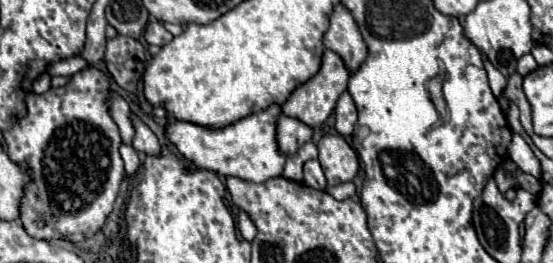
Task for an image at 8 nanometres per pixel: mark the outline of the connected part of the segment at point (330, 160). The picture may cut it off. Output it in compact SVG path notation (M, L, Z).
M324 136L318 142L318 160L326 174L328 184L350 182L360 168L358 154L350 148L350 144L342 136Z

